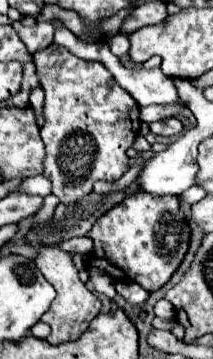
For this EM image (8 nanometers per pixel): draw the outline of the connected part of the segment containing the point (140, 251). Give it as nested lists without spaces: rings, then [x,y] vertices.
[[[135,193],[127,201],[119,203],[111,211],[107,211],[107,215],[99,217],[97,223],[91,227],[91,231],[87,233],[87,237],[93,241],[93,251],[87,255],[89,257],[87,267],[89,269],[95,267],[95,269],[107,273],[115,281],[131,279],[131,281],[139,283],[147,293],[155,293],[179,269],[179,265],[189,249],[189,235],[191,235],[191,231],[189,231],[189,225],[185,223],[185,215],[179,207],[179,197],[175,197],[175,195],[157,197],[151,193]]]

